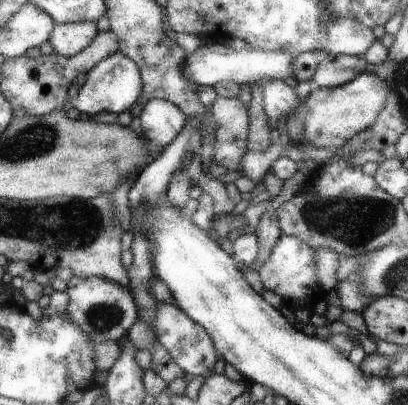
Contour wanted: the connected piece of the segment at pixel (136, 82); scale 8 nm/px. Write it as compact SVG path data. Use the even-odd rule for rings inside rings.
M118 50L114 54L103 58L98 65L87 73L86 82L68 106L77 108L81 116L91 118L98 112L120 114L133 109L143 93L142 90L143 81L139 65L128 55L122 54Z

